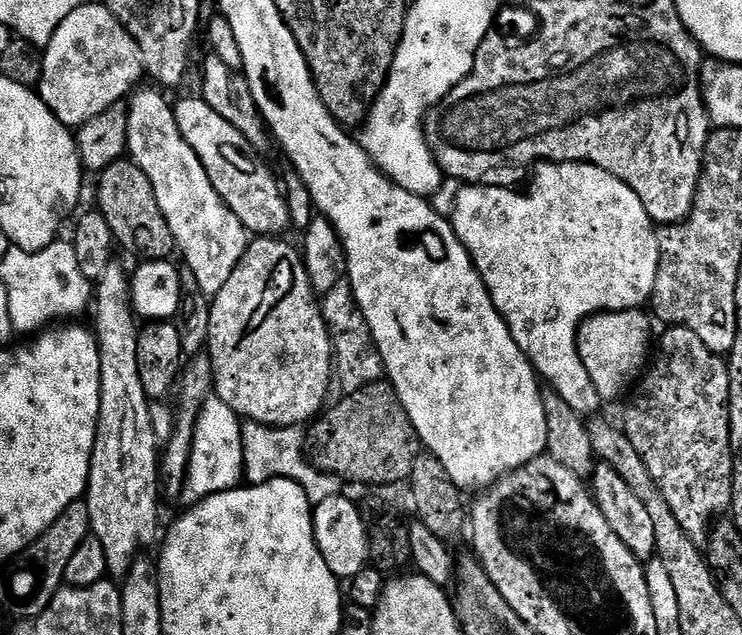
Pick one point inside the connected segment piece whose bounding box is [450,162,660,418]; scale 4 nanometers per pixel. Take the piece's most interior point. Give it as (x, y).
(579, 243)

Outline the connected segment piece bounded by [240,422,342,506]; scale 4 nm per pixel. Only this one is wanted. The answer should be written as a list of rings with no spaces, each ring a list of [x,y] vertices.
[[[244,422],[240,425],[242,434],[242,450],[244,451],[244,470],[243,475],[246,477],[248,484],[264,484],[268,480],[293,480],[306,490],[306,498],[313,504],[326,502],[326,498],[339,496],[342,492],[342,481],[339,476],[332,476],[329,472],[321,472],[315,468],[311,460],[308,459],[307,451],[304,447],[304,437],[306,435],[303,427],[294,428],[274,428],[271,424],[254,424]]]

